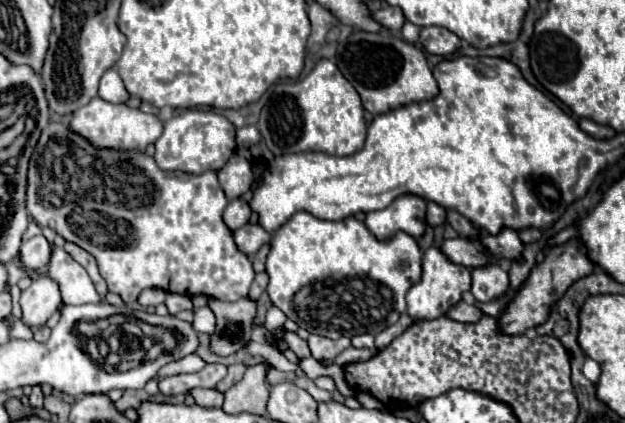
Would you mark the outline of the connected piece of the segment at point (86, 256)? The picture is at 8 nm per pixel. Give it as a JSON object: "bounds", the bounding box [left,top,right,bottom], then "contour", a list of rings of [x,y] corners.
{"bounds":[63,243,107,295],"contour":[[[65,243],[63,249],[65,249],[65,251],[67,251],[67,253],[69,253],[79,265],[85,267],[85,271],[89,273],[89,277],[91,277],[91,281],[93,281],[97,293],[99,293],[99,295],[105,295],[105,293],[107,293],[107,285],[105,285],[103,277],[99,275],[99,269],[97,269],[97,261],[95,261],[95,257],[93,257],[91,253],[87,253],[85,249],[81,249],[79,245],[75,245],[75,243]]]}

